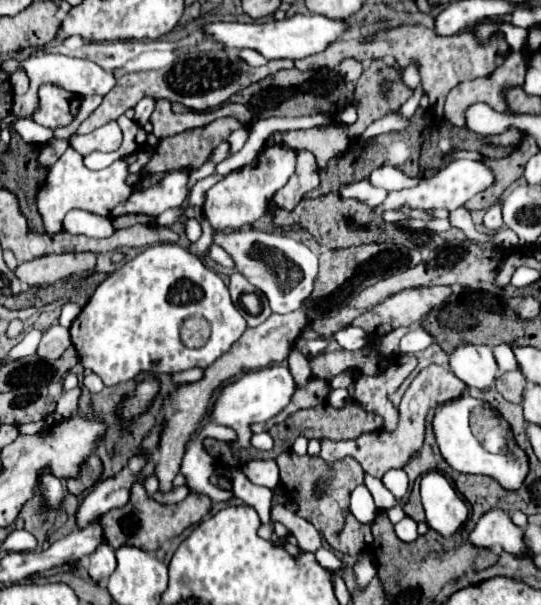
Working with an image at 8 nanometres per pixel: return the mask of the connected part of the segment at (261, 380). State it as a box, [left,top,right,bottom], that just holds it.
[212,366,296,448]

